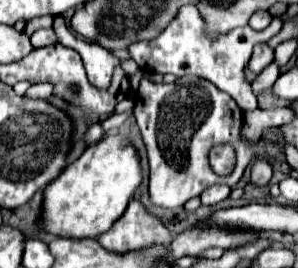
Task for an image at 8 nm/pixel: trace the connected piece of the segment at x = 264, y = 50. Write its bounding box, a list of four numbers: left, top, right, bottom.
[250,43,274,73]

